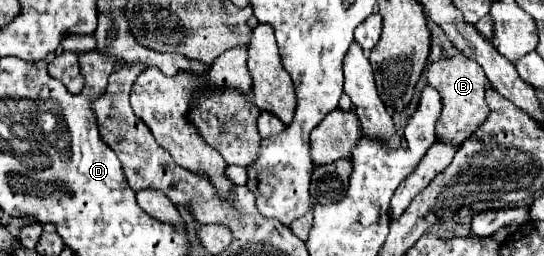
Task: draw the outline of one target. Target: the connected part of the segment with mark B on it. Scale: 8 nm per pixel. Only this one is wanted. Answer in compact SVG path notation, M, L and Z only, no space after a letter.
M461 52L437 60L427 68L427 82L439 90L441 94L441 116L435 126L437 140L441 144L451 144L451 148L457 148L463 144L475 130L481 126L489 116L489 106L485 104L485 72L481 72L481 66L469 58L465 58Z

